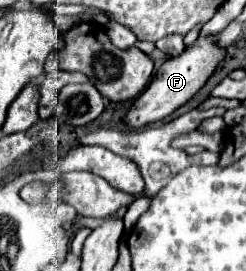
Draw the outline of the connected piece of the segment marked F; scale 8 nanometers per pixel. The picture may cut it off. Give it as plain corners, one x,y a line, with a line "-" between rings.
202,35
202,37
198,37
192,45
188,45
184,49
182,55
168,59
156,71
156,77
150,81
148,89
144,93
140,93
140,97
132,103
132,107
130,107
124,121
130,127
142,127
142,125
148,125
148,123
154,123
154,121
160,121
160,119
168,117
178,107
188,103
206,85
206,81
214,75
216,67
224,59
226,59
226,47
222,47
218,43
218,35

